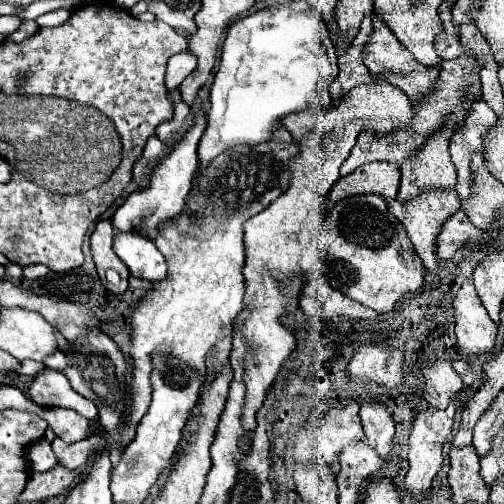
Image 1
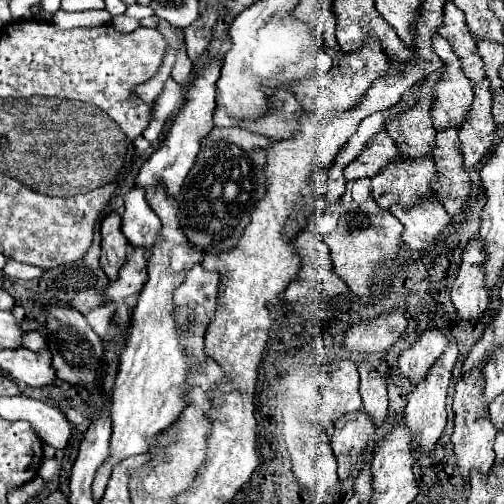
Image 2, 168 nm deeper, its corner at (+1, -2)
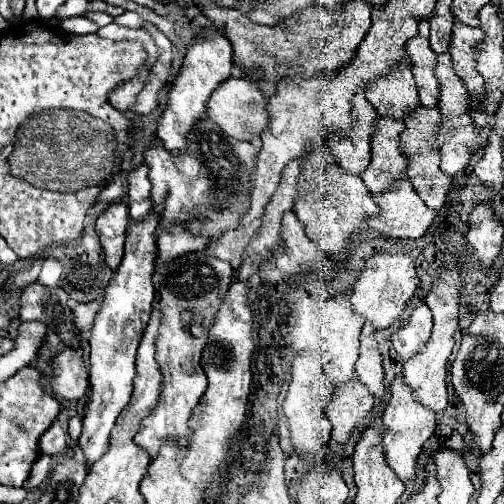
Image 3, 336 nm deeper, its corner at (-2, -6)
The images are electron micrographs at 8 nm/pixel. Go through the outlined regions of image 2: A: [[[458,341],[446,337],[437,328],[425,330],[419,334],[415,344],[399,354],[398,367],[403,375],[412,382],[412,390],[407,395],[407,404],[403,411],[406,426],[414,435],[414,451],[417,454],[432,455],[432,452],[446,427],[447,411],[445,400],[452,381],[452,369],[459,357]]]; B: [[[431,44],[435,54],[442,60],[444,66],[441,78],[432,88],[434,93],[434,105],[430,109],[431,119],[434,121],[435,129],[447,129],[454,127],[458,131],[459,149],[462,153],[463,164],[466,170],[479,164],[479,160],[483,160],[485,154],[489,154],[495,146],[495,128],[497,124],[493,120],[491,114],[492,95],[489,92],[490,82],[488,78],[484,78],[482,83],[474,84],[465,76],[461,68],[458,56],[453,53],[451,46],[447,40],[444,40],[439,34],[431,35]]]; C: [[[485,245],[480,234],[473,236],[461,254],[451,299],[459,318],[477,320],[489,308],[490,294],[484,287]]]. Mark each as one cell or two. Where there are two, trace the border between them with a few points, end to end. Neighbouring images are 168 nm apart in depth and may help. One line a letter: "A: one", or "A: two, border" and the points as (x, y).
A: two, border (449, 338), (446, 347), (430, 366), (424, 378), (417, 384), (412, 385)
B: two, border (473, 83), (471, 86), (473, 99), (470, 108), (465, 113), (465, 118), (455, 128)
C: one

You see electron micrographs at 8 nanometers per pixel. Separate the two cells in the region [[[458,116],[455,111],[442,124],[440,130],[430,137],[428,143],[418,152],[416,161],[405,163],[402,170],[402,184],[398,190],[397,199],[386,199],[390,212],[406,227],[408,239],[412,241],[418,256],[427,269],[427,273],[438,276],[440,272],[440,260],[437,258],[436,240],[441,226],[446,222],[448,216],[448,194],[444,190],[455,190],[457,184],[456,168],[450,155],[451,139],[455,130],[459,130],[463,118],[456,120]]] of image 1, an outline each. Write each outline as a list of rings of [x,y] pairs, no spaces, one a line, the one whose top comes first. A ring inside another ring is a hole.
[[[455,111],[452,116],[447,118],[447,122],[442,124],[440,130],[430,137],[428,143],[418,152],[416,161],[413,163],[405,163],[402,170],[402,184],[398,190],[397,200],[399,202],[410,202],[418,198],[419,194],[423,194],[426,190],[441,189],[455,190],[457,184],[456,168],[452,162],[450,155],[451,139],[455,130],[459,130],[463,118],[456,120],[458,116]]]
[[[430,189],[419,194],[418,198],[410,202],[399,202],[397,199],[386,199],[386,202],[390,212],[393,212],[394,216],[406,227],[408,239],[412,241],[427,273],[438,276],[440,260],[437,258],[436,240],[437,234],[441,231],[441,226],[444,226],[446,216],[448,216],[448,204],[440,204],[440,202],[448,202],[448,194],[441,189]]]

